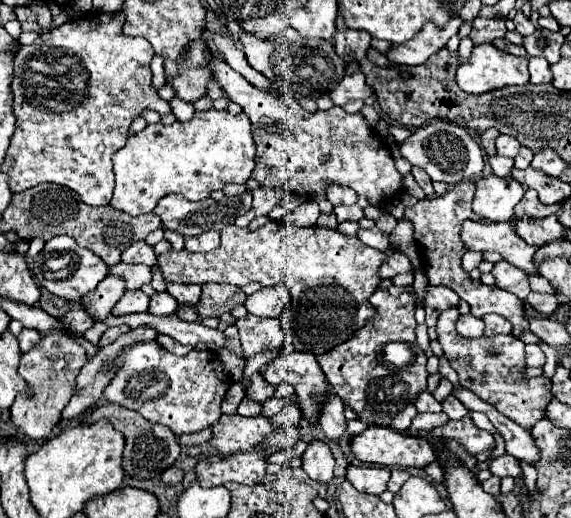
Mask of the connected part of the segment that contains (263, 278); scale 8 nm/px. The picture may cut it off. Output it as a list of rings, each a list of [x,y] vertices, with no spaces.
[[[269,221],[259,231],[249,231],[247,227],[227,225],[221,229],[221,245],[209,253],[189,253],[173,251],[159,255],[157,265],[163,271],[165,281],[177,283],[229,283],[247,285],[257,281],[261,285],[283,283],[291,293],[293,311],[289,321],[281,325],[287,343],[295,351],[311,351],[313,355],[323,355],[345,343],[359,331],[367,319],[375,319],[375,307],[371,307],[369,297],[379,289],[383,281],[379,269],[387,263],[393,249],[377,251],[357,237],[347,237],[337,229],[325,227],[295,227],[285,221]]]

